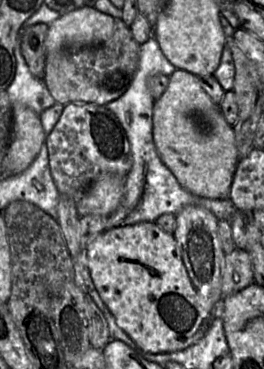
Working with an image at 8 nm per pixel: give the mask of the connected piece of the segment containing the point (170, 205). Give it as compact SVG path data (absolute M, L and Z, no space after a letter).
M153 37L140 45L139 64L127 91L105 106L115 114L124 128L133 157L133 165L126 176L124 197L115 212L108 216L105 230L140 222L155 222L165 213L179 213L189 205L202 206L211 211L218 220L228 220L237 210L229 199L207 199L191 194L178 183L173 173L160 159L153 140L153 105L155 100L147 88L147 80L155 74L170 76L175 70Z

